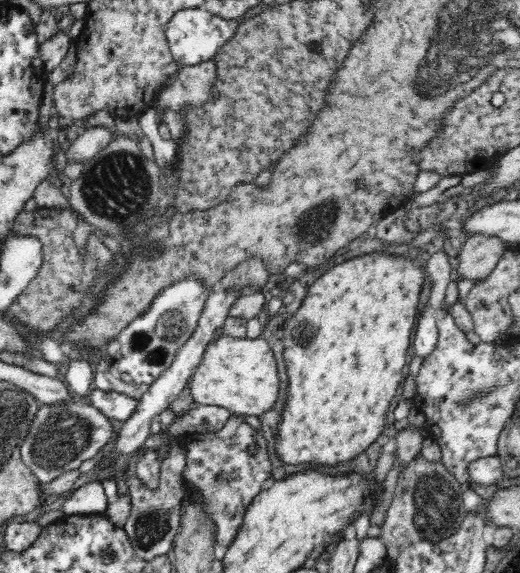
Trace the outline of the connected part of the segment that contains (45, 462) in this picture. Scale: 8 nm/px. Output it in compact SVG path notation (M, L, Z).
M82 400L43 404L37 408L35 418L29 424L29 432L20 444L21 460L40 482L51 482L93 458L113 438L117 426L113 419Z

